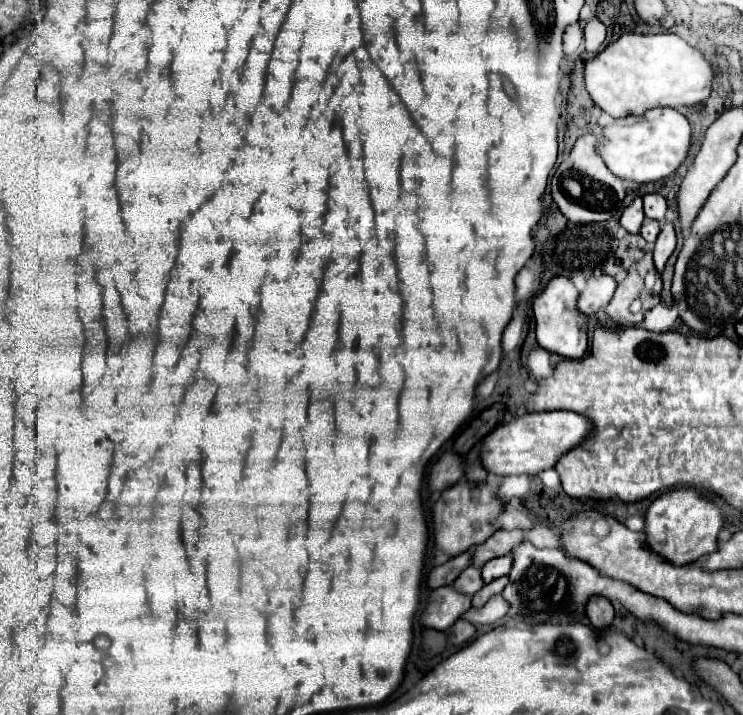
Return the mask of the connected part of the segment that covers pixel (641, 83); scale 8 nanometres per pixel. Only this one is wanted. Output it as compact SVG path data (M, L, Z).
M624 33L618 41L610 43L600 55L592 61L586 61L584 69L586 89L594 103L604 109L612 117L640 117L650 109L656 107L672 107L678 111L686 111L688 107L702 105L708 101L714 83L714 69L712 63L684 39L674 33L660 33L660 35L638 35L638 33Z

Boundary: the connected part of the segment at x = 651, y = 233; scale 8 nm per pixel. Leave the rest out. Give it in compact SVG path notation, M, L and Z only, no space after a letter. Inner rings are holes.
M644 219L642 223L642 229L640 229L640 235L648 241L648 243L654 243L656 237L660 233L660 223L654 221L654 219Z

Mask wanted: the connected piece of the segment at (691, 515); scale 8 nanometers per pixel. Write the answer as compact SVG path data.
M680 487L666 491L660 495L646 513L646 537L650 539L650 547L658 551L658 555L666 555L670 563L694 563L700 557L718 551L718 533L726 523L726 515L722 509L710 499L702 497L696 489Z

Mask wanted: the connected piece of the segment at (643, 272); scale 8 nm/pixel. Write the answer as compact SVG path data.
M646 253L646 255L644 255L644 259L642 259L642 261L638 261L638 265L636 265L636 273L634 273L634 275L638 275L638 279L644 279L650 271L654 271L652 255L650 255L650 253Z

